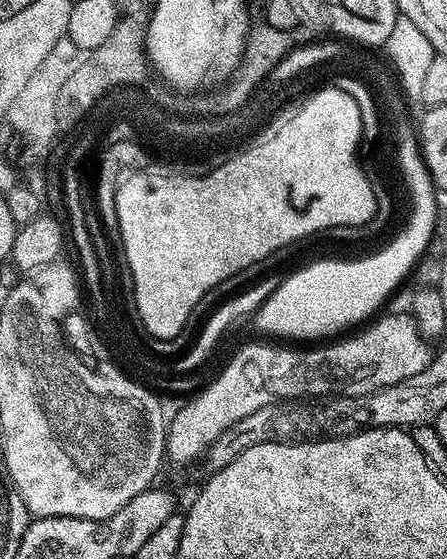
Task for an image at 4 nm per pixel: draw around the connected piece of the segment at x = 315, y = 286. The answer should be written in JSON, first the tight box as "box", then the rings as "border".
{"box":[252,235,417,341],"border":[[[410,235],[410,239],[402,239],[398,247],[383,246],[375,255],[366,255],[363,259],[322,259],[319,263],[310,263],[307,267],[292,272],[286,280],[283,278],[279,282],[278,288],[262,302],[252,322],[270,335],[283,335],[286,338],[283,340],[286,341],[302,341],[298,339],[322,341],[327,337],[337,336],[355,325],[365,324],[375,314],[373,311],[397,289],[398,282],[409,271],[411,274],[417,262],[414,257],[414,235]]]}

